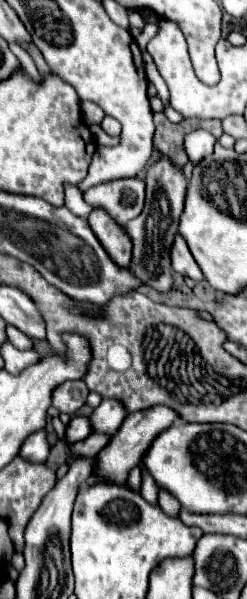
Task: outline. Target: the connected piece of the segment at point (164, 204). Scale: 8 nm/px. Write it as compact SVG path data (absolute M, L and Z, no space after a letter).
M158 157L156 163L150 165L146 171L146 203L140 213L140 217L128 221L126 231L132 237L134 243L134 255L130 269L134 275L150 289L158 289L162 293L172 289L172 265L170 265L170 247L174 241L174 235L178 231L178 219L184 207L184 195L186 195L186 177L182 173L182 167L174 165L170 157Z

